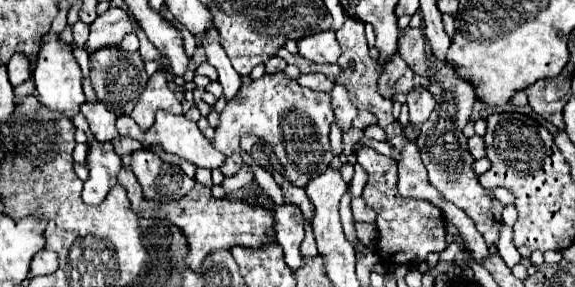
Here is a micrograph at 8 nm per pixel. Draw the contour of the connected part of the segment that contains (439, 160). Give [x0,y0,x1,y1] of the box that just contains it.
[417,53,503,237]

